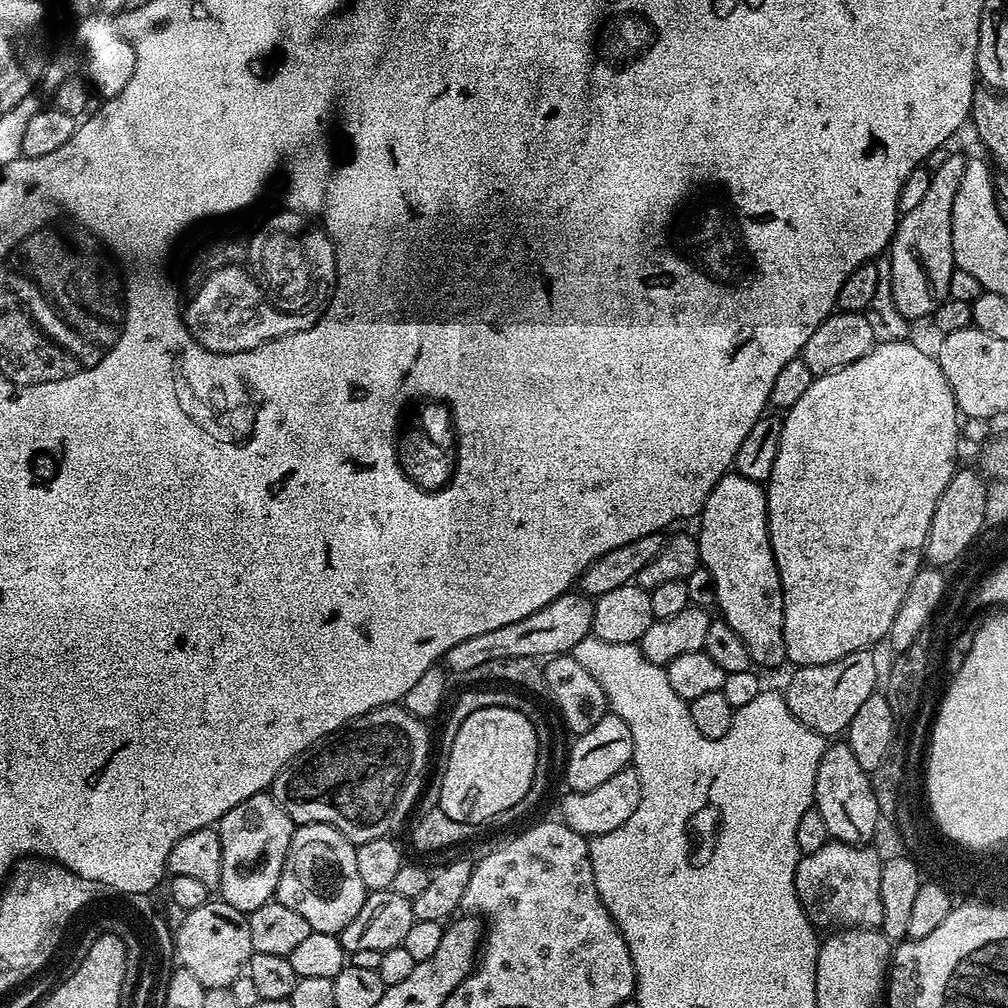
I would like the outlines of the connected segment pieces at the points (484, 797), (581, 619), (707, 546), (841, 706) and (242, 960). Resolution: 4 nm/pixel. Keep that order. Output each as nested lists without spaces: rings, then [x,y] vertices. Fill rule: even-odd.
[[[502,706],[474,710],[474,714],[470,714],[462,726],[458,726],[458,738],[454,738],[448,758],[442,765],[444,777],[440,780],[439,811],[444,812],[446,818],[454,818],[454,822],[475,826],[510,811],[515,804],[523,805],[534,778],[538,748],[535,728],[527,714]]]
[[[569,590],[559,596],[554,602],[542,610],[511,624],[500,626],[498,630],[490,630],[487,634],[480,634],[478,638],[468,638],[460,642],[446,653],[443,663],[447,671],[471,674],[483,666],[485,662],[494,662],[498,658],[551,658],[571,653],[578,642],[593,635],[595,603],[589,597],[576,590]]]
[[[732,470],[714,486],[707,507],[716,511],[712,520],[712,532],[704,528],[698,532],[700,541],[700,563],[712,575],[716,583],[716,600],[720,603],[719,615],[731,628],[738,630],[738,636],[746,642],[752,655],[753,665],[776,668],[785,663],[784,655],[784,587],[780,581],[780,570],[776,565],[774,550],[768,533],[768,494],[765,485],[751,480]]]
[[[871,651],[851,652],[846,658],[826,662],[818,666],[797,667],[788,680],[788,688],[783,689],[784,700],[790,706],[794,718],[810,726],[818,735],[825,738],[836,738],[847,733],[850,718],[877,691],[876,660]]]
[[[219,898],[209,899],[197,909],[188,910],[186,922],[174,934],[174,943],[179,967],[190,970],[205,990],[231,988],[237,978],[245,975],[253,953],[247,915]]]

